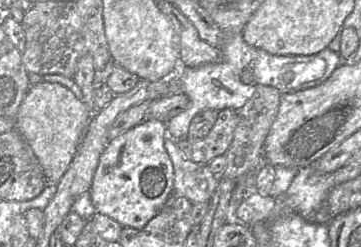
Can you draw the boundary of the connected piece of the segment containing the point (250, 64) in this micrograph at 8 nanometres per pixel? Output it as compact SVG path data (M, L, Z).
M222 31L223 40L220 45L222 60L218 63L211 63L199 67L185 67L182 63L176 67L176 71L170 74L168 95L184 93L189 98L188 108L165 123L167 134L179 141L187 136L189 125L194 116L205 109L221 111L226 108L238 111L250 99L257 86L266 85L276 88L282 95L295 93L304 89L315 87L324 82L333 71L340 65L340 55L329 47L312 55L273 55L262 49L248 45L243 34L231 34Z

